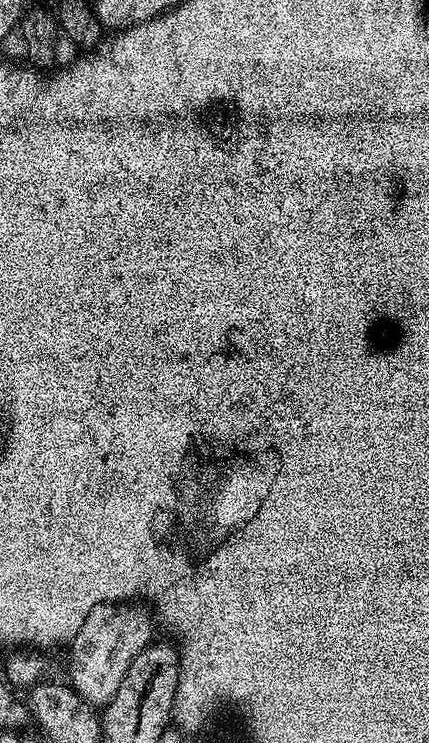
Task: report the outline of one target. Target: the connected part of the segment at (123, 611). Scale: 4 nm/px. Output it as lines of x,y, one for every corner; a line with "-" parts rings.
105,602
97,606
82,622
78,634
70,641
72,648
72,665
68,668
71,687
75,689
77,695
85,703
93,706
108,705
118,692
123,679
126,678
127,671
130,670
131,663
153,643
152,637
152,616
144,608
135,608
132,602

